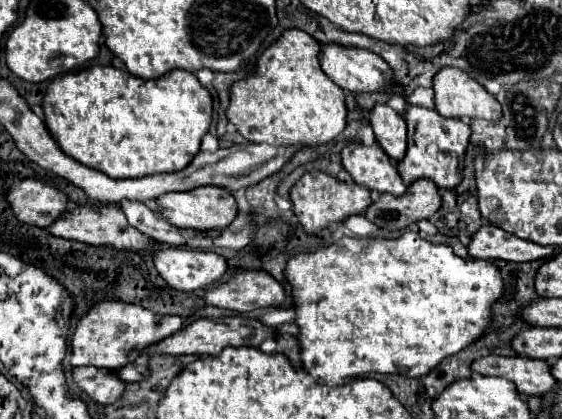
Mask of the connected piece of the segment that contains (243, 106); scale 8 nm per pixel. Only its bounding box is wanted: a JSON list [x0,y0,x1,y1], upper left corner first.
[226,29,346,145]

